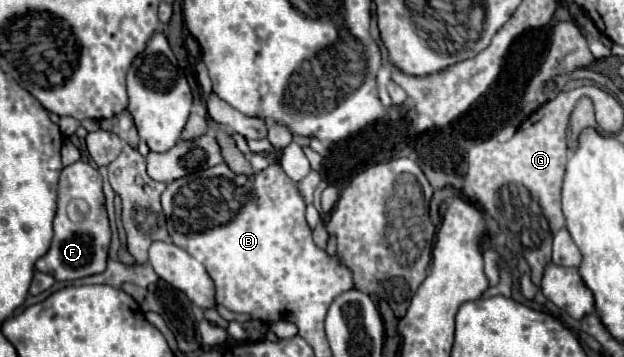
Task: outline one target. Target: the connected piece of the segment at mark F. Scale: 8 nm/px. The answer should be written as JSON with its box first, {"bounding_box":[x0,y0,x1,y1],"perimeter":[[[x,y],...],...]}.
{"bounding_box":[35,161,111,281],"perimeter":[[[75,161],[61,171],[51,249],[35,263],[35,269],[53,275],[57,281],[75,281],[95,273],[103,273],[107,267],[109,245],[111,225],[105,209],[103,177],[93,165]]]}

